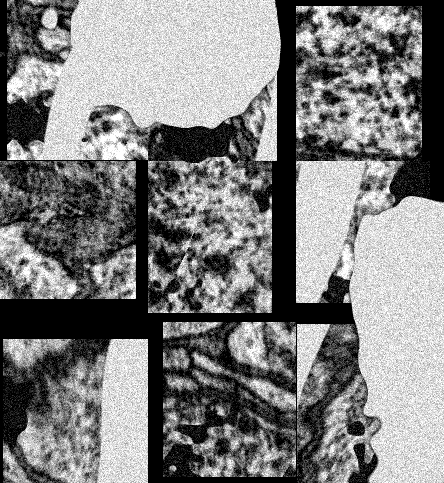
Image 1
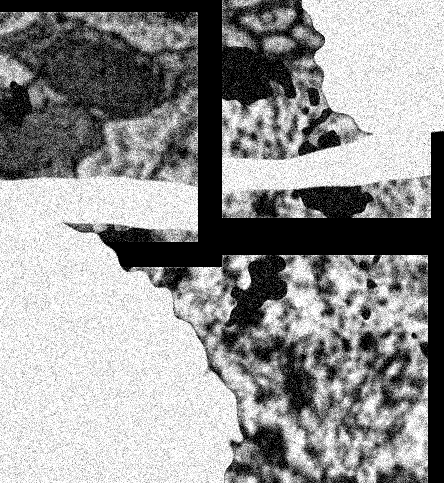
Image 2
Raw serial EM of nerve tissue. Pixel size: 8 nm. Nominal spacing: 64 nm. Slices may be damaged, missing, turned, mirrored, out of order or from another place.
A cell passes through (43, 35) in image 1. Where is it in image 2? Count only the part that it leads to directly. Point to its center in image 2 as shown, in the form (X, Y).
(229, 34)

